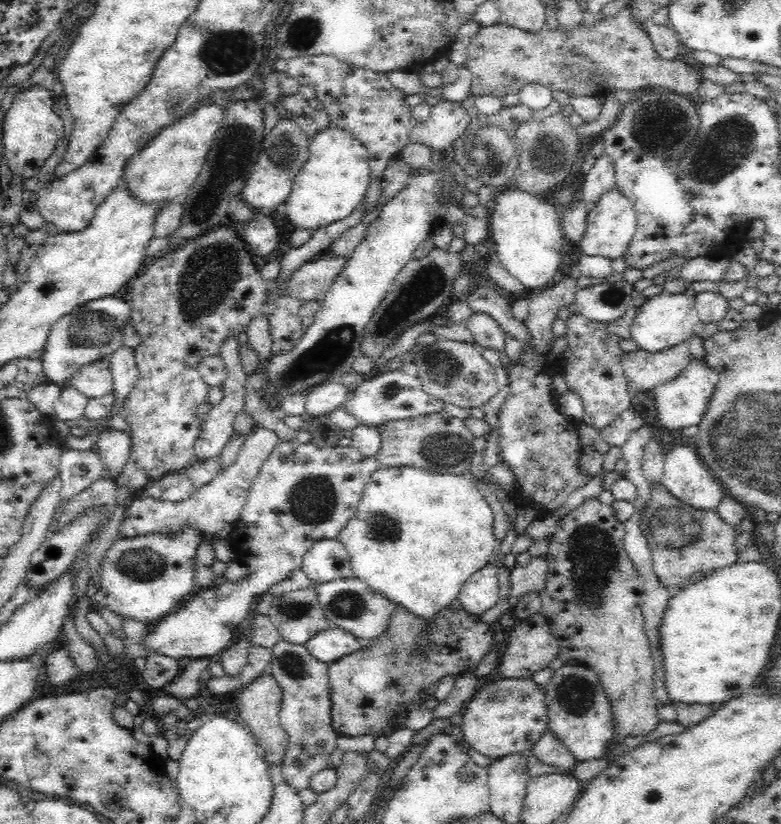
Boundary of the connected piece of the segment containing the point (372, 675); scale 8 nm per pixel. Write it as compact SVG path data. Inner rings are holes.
M398 604L392 606L388 626L378 638L362 642L359 650L327 663L335 730L344 737L370 735L377 739L392 734L396 722L435 696L443 678L474 674L490 652L502 651L506 641L500 640L498 631L462 606L444 607L432 618L413 614Z

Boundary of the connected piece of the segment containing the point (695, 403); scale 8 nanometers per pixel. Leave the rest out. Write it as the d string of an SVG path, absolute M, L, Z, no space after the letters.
M697 361L692 362L692 365L670 382L665 382L653 389L656 398L655 408L658 411L658 418L660 418L662 426L672 428L672 430L698 426L706 414L706 410L708 410L708 405L719 382L720 377L717 371L704 364L704 361Z

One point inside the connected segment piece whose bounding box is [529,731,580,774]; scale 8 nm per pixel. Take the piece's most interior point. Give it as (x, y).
(550, 749)

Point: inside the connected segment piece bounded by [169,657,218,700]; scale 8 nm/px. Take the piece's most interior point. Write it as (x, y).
(187, 683)

